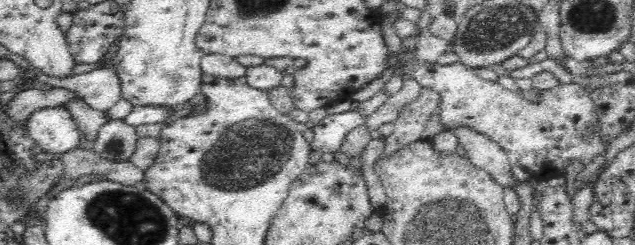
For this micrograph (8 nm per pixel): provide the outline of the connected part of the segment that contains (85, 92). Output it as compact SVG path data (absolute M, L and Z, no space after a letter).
M116 66L101 67L89 73L74 75L68 80L48 77L40 72L36 74L40 84L76 91L87 105L102 112L107 112L123 98L120 73Z

